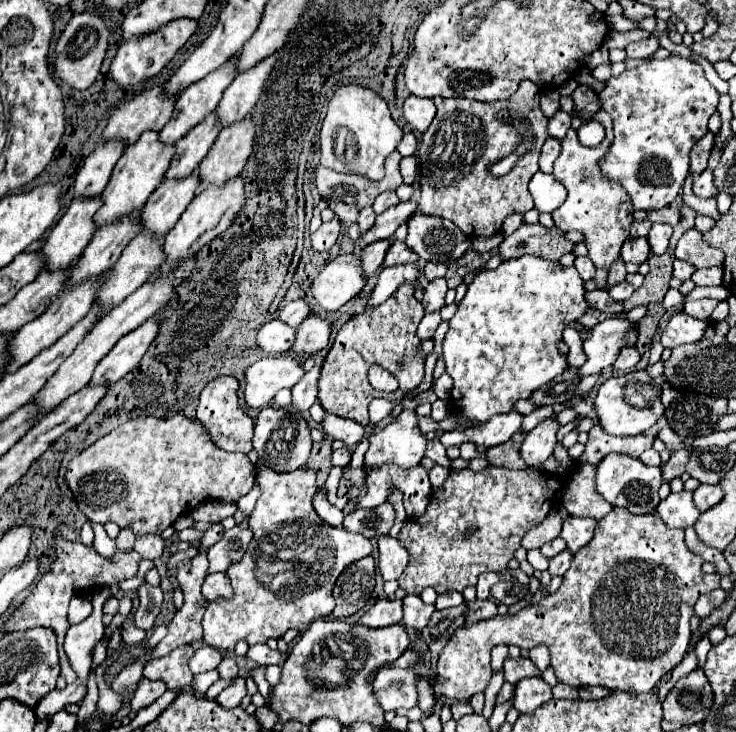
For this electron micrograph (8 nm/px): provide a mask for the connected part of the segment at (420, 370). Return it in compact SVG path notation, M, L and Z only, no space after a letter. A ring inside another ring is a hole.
M400 287L392 299L384 301L380 307L368 313L354 315L348 323L342 325L342 329L336 335L336 341L326 355L322 373L320 373L320 405L326 413L348 417L358 421L360 425L368 425L368 405L374 397L382 397L388 401L400 401L406 391L420 385L424 377L424 359L416 359L416 347L420 339L416 337L416 327L424 315L424 307L416 297L412 295L412 287ZM370 365L380 365L386 371L390 371L400 387L394 393L384 393L372 389L368 383L368 369Z

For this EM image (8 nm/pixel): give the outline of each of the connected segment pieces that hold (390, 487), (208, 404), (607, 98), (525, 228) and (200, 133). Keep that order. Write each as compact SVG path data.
M384 463L374 467L366 477L366 495L358 502L353 511L358 509L374 509L386 501L386 497L396 489L404 495L404 509L408 519L420 517L432 495L432 487L428 481L428 471L418 465L412 469L402 469L394 463Z
M216 377L212 379L200 393L198 401L198 415L196 419L202 423L202 427L210 433L212 441L220 445L226 451L242 451L248 453L252 451L252 431L254 431L254 421L250 415L246 415L240 397L238 397L238 379L236 377Z
M670 55L662 61L650 59L640 67L626 69L618 77L610 77L598 97L602 109L608 111L614 121L614 143L606 153L606 159L602 161L604 177L618 181L628 191L634 209L654 211L666 207L668 203L672 203L672 199L676 199L678 191L684 185L684 179L688 175L690 149L700 137L704 137L704 133L708 133L706 125L712 113L716 113L720 99L718 91L708 83L698 63Z
M540 223L536 225L522 225L512 235L504 237L500 245L500 253L504 259L522 257L522 255L536 255L542 259L558 261L562 255L570 253L574 243L564 237L564 231L558 227L546 229Z
M212 111L210 115L206 115L202 123L198 123L180 141L176 141L176 155L166 171L166 179L172 179L172 177L178 179L178 177L190 175L190 171L194 171L200 165L200 159L206 157L218 133L220 133L218 115L216 111Z

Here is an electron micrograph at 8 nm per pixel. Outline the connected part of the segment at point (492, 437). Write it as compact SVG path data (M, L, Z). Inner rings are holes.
M510 411L508 415L494 415L484 427L444 432L448 434L441 436L440 442L446 448L472 442L488 449L488 447L506 443L512 437L512 433L520 429L520 425L522 425L522 415L516 411Z

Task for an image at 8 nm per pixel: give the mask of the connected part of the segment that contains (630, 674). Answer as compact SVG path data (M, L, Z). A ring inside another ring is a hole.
M614 507L598 521L592 541L574 553L572 565L564 573L564 581L556 593L524 607L518 615L496 615L496 619L456 629L438 659L436 685L444 697L466 701L486 689L490 651L494 645L506 643L532 649L548 643L552 655L550 665L558 681L572 687L600 685L628 693L648 693L684 659L692 637L690 617L694 615L698 597L720 587L720 575L704 573L702 563L702 557L686 547L684 529L668 527L656 513L642 517Z

